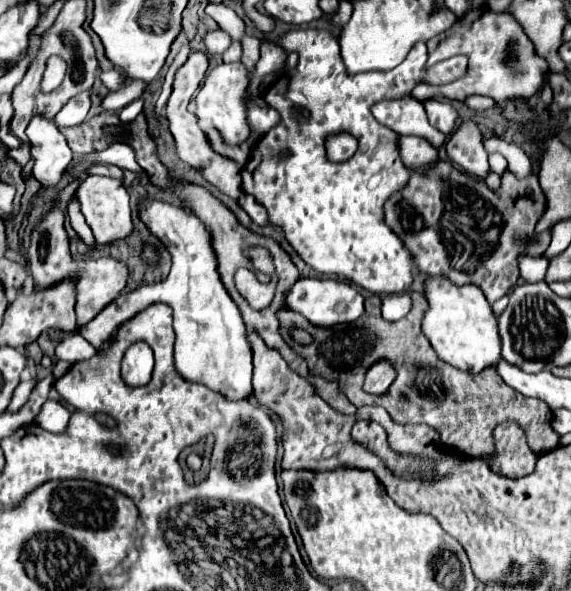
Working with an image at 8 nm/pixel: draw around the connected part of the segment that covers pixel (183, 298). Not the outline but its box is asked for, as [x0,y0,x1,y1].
[79,200,252,402]

